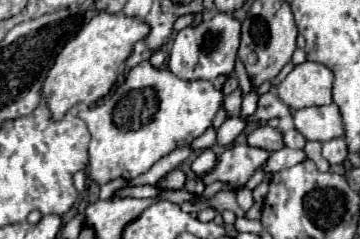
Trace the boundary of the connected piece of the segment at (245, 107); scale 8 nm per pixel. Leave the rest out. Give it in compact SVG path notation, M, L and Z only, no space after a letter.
M250 92L250 94L244 96L244 102L242 102L242 114L240 114L242 118L254 114L254 110L256 110L256 100L258 100L258 94L256 94L256 92Z

